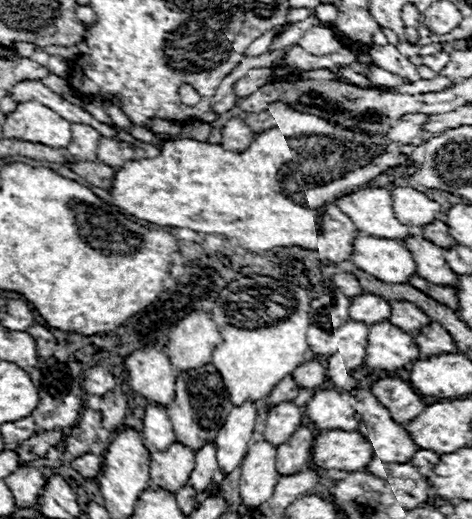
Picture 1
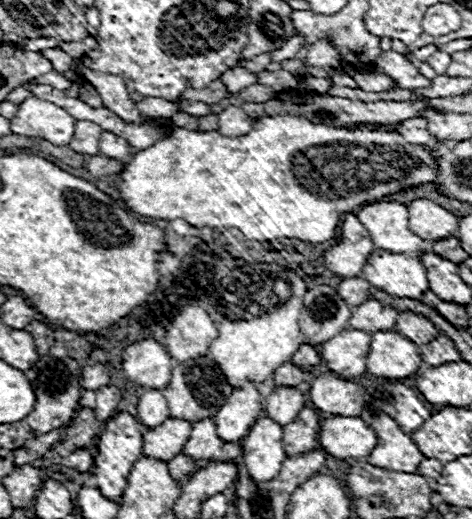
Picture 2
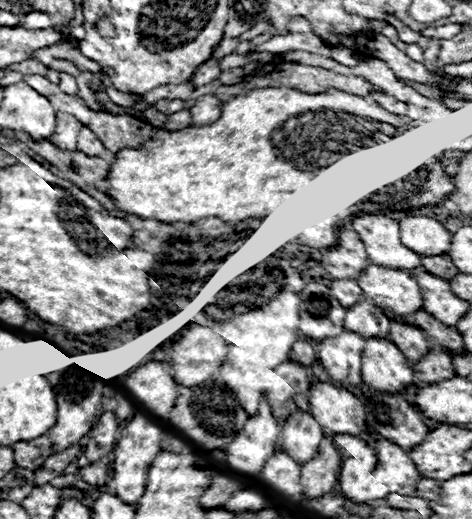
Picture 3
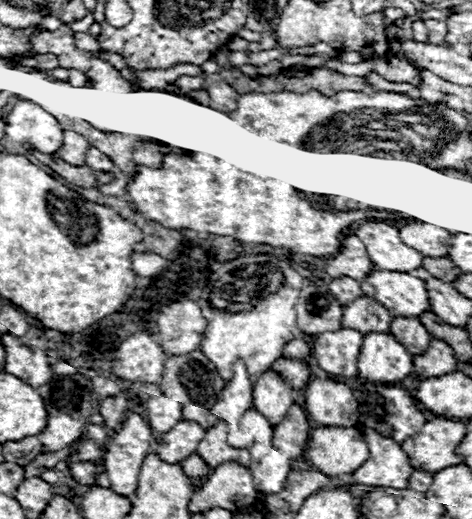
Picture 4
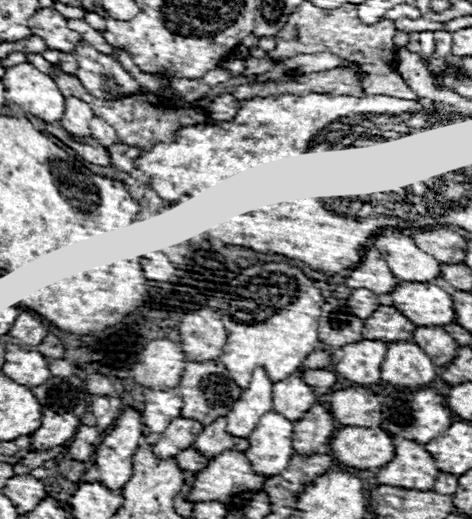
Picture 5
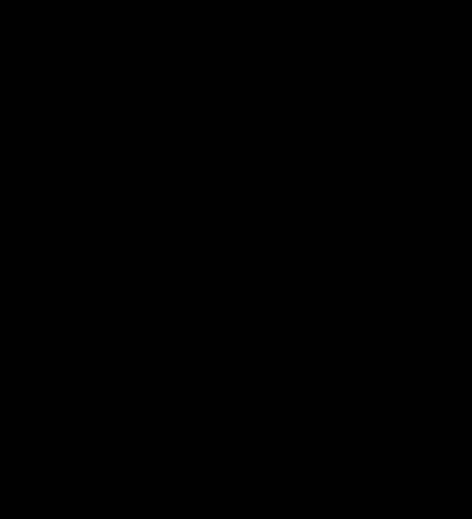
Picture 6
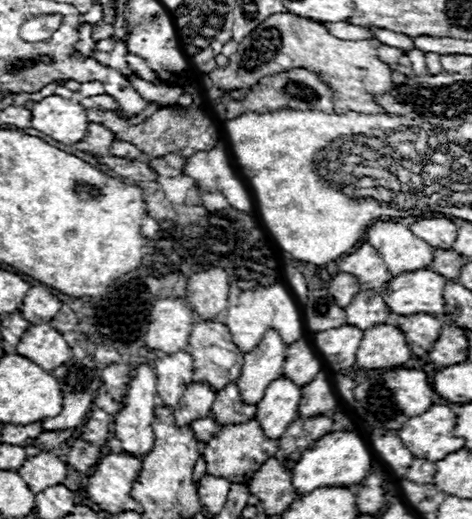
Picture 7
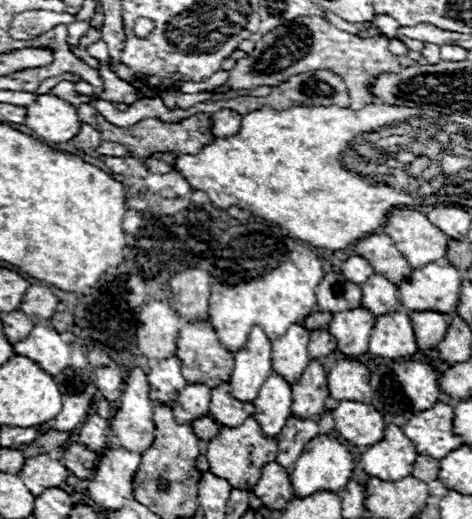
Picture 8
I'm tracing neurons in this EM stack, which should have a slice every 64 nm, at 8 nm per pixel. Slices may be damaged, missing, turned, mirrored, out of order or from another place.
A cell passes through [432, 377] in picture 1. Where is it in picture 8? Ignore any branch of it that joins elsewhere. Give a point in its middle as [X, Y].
[466, 380]

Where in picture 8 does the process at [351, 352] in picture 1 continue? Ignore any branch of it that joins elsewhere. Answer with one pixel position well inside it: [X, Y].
[353, 329]

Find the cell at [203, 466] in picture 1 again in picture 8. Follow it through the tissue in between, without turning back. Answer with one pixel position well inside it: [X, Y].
[226, 409]

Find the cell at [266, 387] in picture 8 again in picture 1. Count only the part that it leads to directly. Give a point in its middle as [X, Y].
[258, 478]

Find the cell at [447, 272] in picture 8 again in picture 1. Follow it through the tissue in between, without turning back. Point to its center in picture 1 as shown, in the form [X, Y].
[384, 259]

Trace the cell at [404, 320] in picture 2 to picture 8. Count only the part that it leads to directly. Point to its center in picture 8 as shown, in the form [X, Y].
[430, 328]

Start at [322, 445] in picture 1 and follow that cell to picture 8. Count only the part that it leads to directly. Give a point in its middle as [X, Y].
[364, 427]

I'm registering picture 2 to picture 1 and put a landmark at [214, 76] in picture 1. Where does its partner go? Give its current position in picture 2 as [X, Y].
[210, 63]

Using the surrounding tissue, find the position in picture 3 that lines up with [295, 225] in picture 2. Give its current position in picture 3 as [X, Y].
[268, 200]

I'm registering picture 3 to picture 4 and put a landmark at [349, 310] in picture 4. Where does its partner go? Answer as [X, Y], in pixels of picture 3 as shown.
[351, 310]

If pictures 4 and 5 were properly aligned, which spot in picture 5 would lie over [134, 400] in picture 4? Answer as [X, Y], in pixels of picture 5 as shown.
[128, 403]

